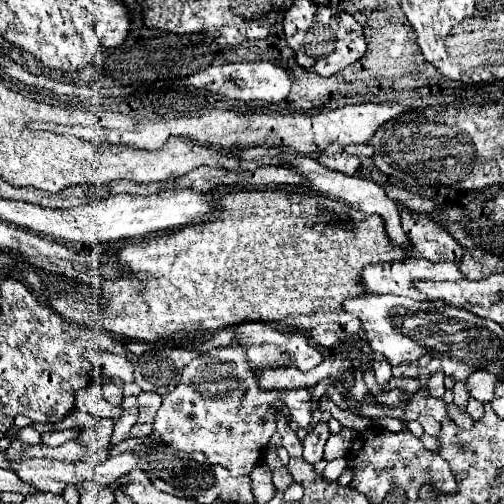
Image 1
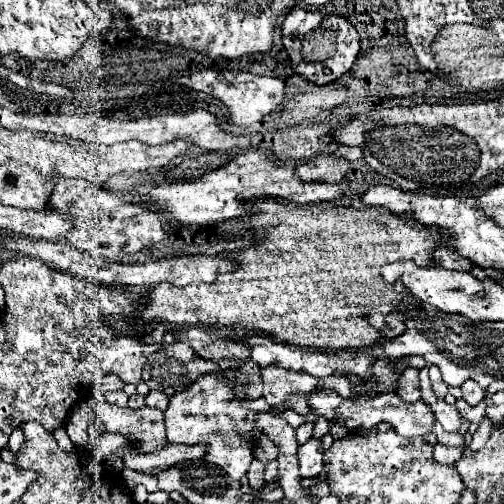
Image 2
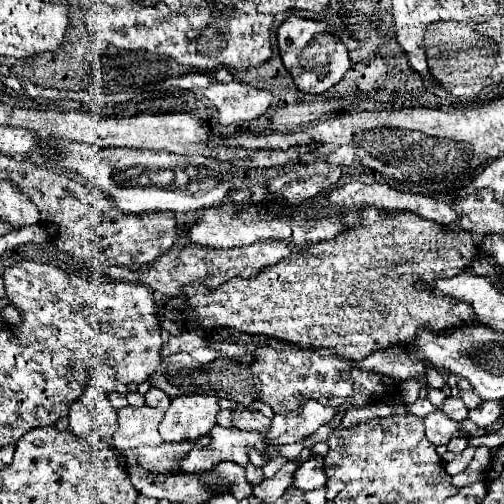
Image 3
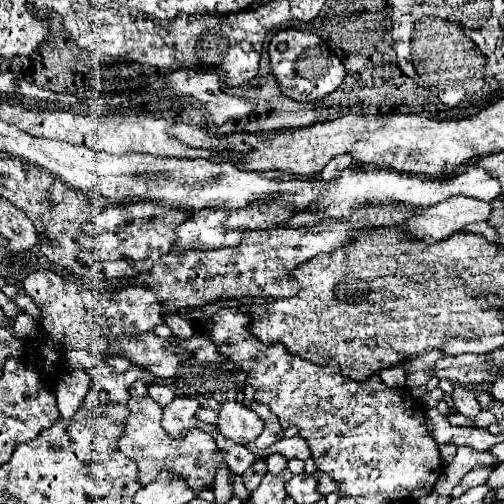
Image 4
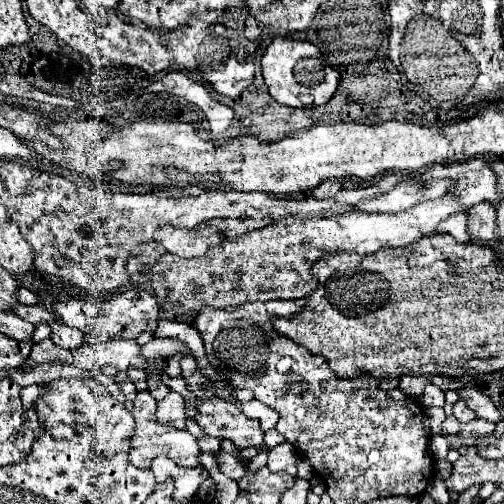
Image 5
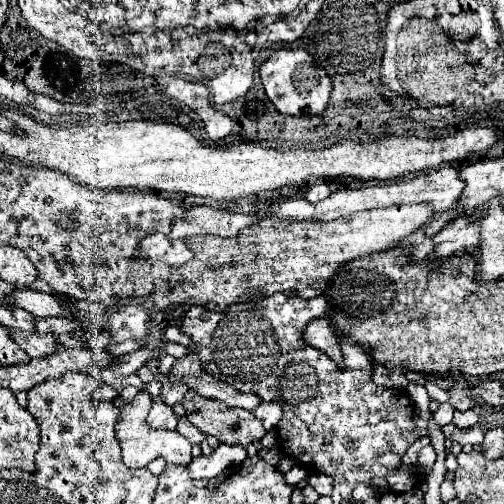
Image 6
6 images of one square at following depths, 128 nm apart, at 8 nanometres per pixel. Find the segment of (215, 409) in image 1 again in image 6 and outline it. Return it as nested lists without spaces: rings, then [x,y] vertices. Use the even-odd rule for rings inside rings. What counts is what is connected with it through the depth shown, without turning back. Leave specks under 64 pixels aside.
[[[160,396],[154,400],[146,422],[150,428],[164,428],[164,430],[176,430],[176,426],[178,426],[178,418],[176,418],[174,410]]]

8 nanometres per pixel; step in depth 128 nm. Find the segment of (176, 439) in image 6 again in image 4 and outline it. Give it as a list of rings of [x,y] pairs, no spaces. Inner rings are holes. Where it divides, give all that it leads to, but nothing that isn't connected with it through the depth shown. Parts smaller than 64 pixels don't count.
[[[130,398],[128,402],[128,418],[126,418],[126,430],[122,434],[122,438],[118,440],[118,448],[132,458],[138,464],[138,476],[140,476],[140,486],[146,486],[150,482],[154,482],[162,470],[170,470],[172,474],[180,476],[182,480],[186,480],[188,488],[198,496],[202,490],[214,488],[214,480],[218,474],[218,464],[216,464],[216,456],[220,460],[224,460],[224,452],[216,446],[216,440],[202,430],[188,430],[184,438],[180,440],[172,440],[162,424],[160,424],[160,416],[162,416],[162,408],[150,398]]]

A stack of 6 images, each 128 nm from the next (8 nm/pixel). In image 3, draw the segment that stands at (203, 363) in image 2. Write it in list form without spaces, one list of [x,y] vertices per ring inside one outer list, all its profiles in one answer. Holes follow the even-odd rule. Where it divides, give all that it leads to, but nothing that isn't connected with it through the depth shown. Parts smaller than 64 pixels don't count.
[[[176,352],[166,356],[162,366],[148,380],[150,380],[150,386],[164,390],[170,398],[180,394],[212,394],[212,396],[228,398],[248,406],[260,396],[260,378],[254,376],[248,364],[242,364],[230,358],[216,358],[208,364],[200,364],[188,352]]]

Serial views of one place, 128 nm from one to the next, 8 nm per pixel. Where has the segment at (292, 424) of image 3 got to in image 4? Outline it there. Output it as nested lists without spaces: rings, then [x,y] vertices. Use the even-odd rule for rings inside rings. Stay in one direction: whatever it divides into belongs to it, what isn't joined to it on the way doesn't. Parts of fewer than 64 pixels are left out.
[[[254,402],[252,410],[256,410],[256,414],[260,414],[262,420],[264,420],[262,434],[256,440],[252,440],[252,446],[250,446],[250,452],[252,452],[252,448],[256,448],[256,452],[258,452],[258,450],[264,450],[264,448],[270,448],[276,440],[280,440],[282,438],[282,428],[278,424],[278,418],[266,406],[260,406],[260,404]]]

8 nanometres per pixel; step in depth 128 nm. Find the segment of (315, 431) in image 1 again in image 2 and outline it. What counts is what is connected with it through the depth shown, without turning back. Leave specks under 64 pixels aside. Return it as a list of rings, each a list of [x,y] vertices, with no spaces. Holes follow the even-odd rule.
[[[310,438],[306,444],[298,448],[298,464],[300,464],[300,476],[318,476],[322,472],[322,462],[324,462],[324,448],[322,440]]]

